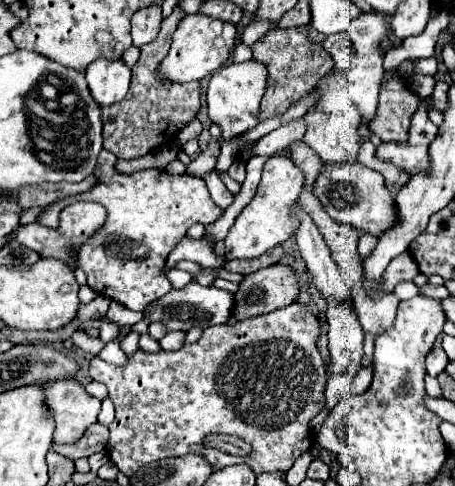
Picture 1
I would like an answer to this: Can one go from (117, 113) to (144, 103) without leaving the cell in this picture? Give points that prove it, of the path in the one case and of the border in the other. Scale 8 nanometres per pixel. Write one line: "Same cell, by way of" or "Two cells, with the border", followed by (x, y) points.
Same cell, by way of (130, 103)

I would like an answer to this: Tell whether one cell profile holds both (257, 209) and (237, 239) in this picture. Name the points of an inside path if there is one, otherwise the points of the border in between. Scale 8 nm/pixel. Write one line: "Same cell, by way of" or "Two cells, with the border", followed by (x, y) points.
Same cell, by way of (254, 229)

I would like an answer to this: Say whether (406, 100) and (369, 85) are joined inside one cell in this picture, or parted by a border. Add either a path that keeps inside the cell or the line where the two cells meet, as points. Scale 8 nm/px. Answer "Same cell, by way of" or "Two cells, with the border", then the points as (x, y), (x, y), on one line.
Two cells, with the border (368, 125), (375, 118), (376, 106), (378, 105), (381, 83), (386, 72)

